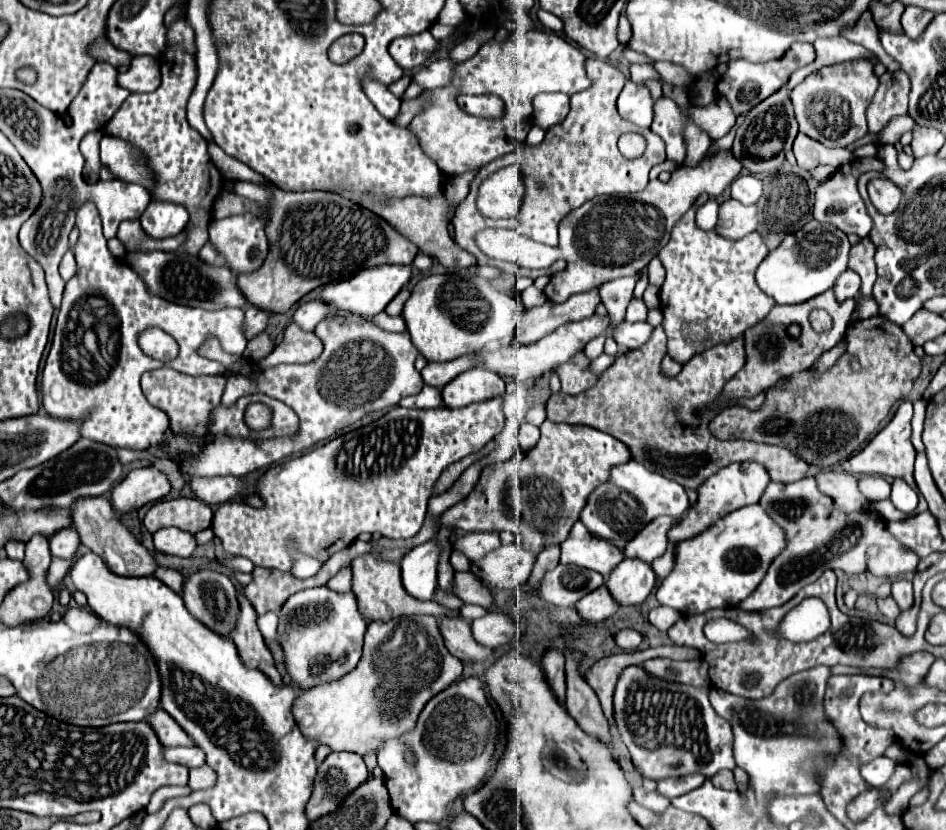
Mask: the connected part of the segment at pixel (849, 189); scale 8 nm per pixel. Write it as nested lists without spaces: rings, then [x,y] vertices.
[[[856,160],[856,162],[848,162],[844,166],[840,166],[824,184],[820,184],[816,188],[816,200],[814,200],[814,208],[812,208],[812,216],[818,220],[818,222],[828,222],[836,228],[840,228],[842,232],[846,234],[858,234],[860,238],[868,236],[868,232],[872,230],[872,218],[868,216],[866,208],[864,208],[864,202],[858,194],[858,188],[856,188],[856,180],[862,172],[866,170],[876,170],[876,172],[882,172],[884,170],[884,164],[876,164],[874,166],[874,160]]]

